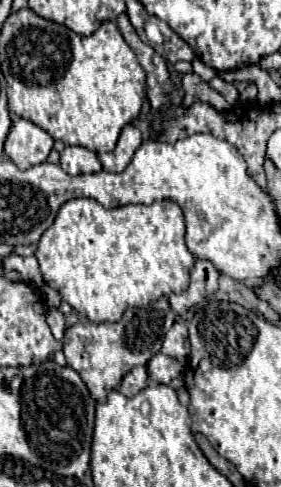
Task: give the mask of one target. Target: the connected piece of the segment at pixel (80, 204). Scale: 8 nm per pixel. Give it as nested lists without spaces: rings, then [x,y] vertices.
[[[91,198],[67,200],[55,222],[43,232],[35,258],[39,262],[43,280],[61,294],[61,300],[67,302],[79,316],[85,316],[91,322],[117,322],[121,320],[127,308],[147,306],[161,296],[171,292],[183,292],[189,284],[189,270],[195,262],[195,256],[185,246],[185,222],[183,212],[173,200],[153,202],[151,206],[127,204],[121,208],[105,210]]]

